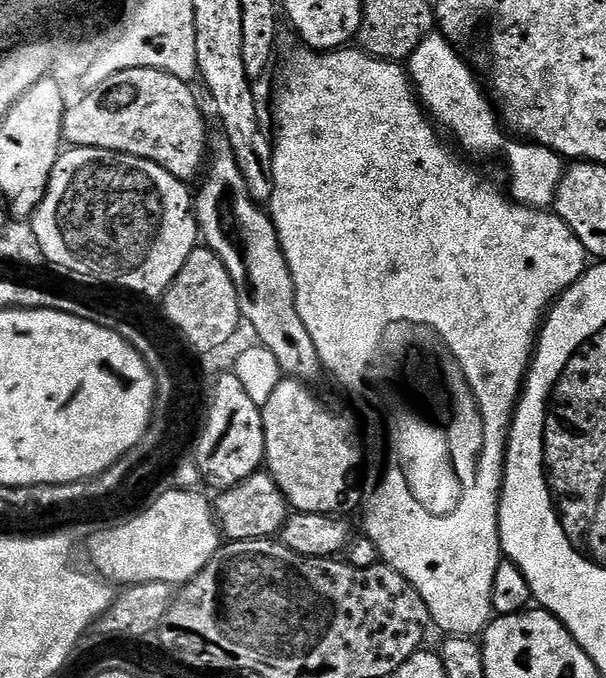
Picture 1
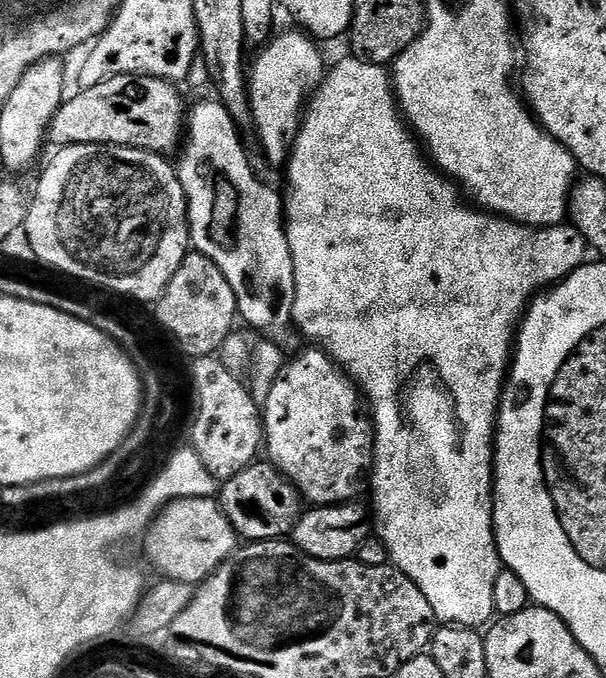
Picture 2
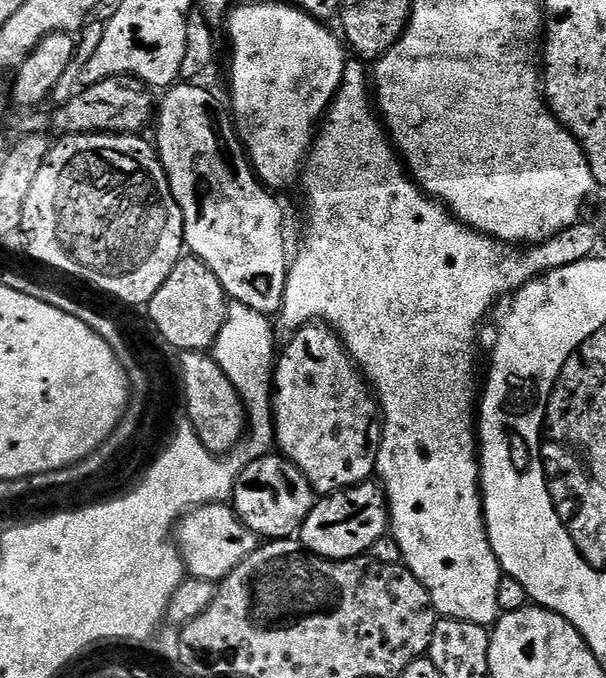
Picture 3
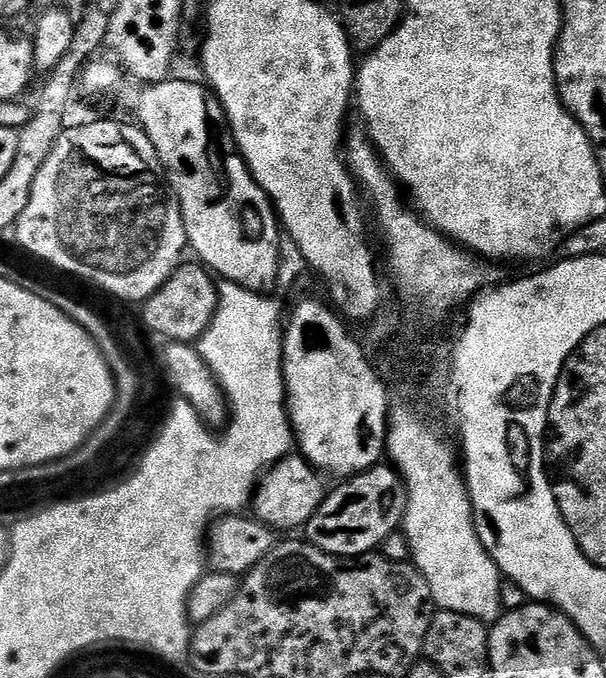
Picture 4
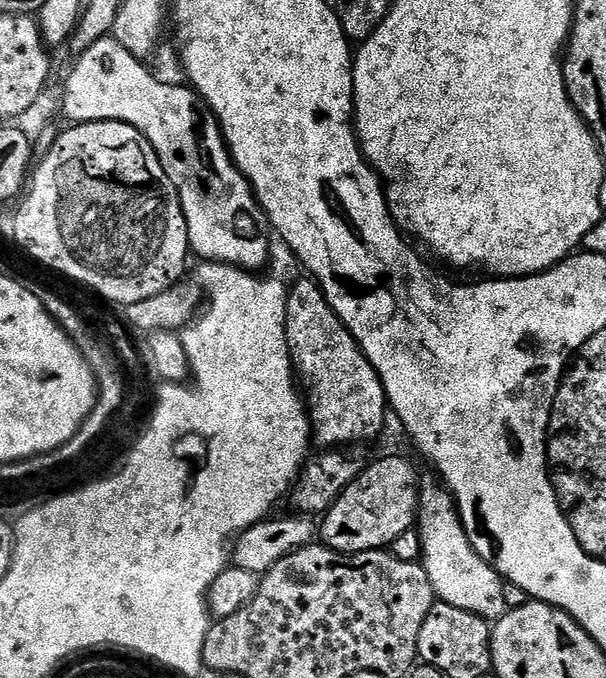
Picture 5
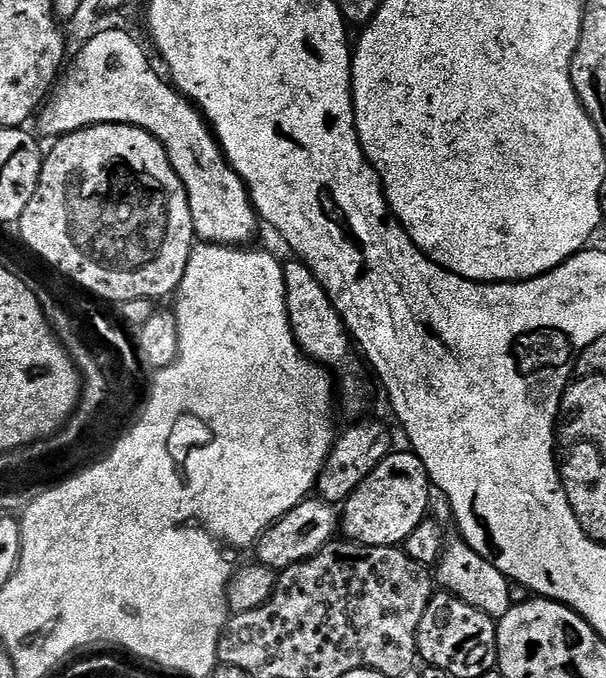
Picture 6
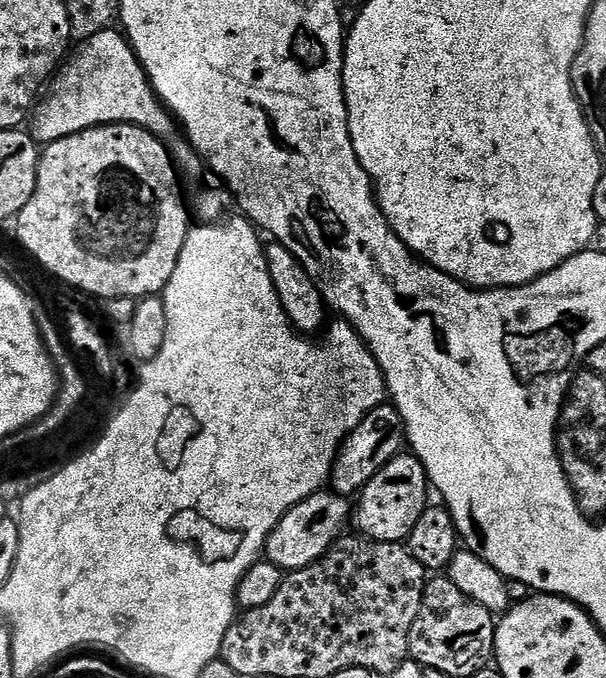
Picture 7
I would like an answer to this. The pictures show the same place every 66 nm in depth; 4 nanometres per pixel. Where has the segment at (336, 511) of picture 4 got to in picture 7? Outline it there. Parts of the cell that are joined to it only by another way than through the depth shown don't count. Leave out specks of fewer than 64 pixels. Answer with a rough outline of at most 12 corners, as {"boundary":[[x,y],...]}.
{"boundary":[[415,454],[398,455],[358,493],[367,539],[407,541],[430,507]]}

